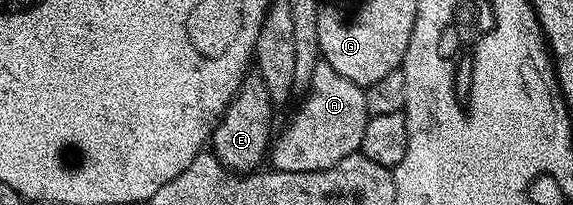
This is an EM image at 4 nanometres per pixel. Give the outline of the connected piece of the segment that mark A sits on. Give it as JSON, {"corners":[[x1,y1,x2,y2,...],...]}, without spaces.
{"corners":[[319,61,312,72,309,90,305,91,302,107,294,114,290,127,273,139,268,158,273,169,284,172,320,172,340,164,344,156,361,151,366,127,366,92,352,80,340,76,336,68]]}

